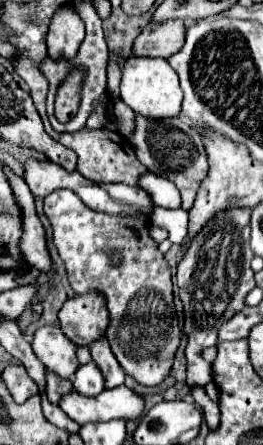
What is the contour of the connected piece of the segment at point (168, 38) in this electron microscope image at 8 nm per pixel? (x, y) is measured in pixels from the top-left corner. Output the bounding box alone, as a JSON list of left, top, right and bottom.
[133,19,185,57]

